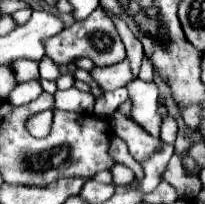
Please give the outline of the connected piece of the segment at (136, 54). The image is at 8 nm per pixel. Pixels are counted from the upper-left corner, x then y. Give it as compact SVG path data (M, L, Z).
M112 17L112 21L116 23L118 33L120 33L120 37L122 37L124 45L126 45L126 59L130 61L132 75L134 75L134 77L138 77L138 73L140 73L140 65L142 65L142 59L144 59L142 43L134 37L134 33L132 33L132 31L122 23L122 21L118 21L118 19L114 19L114 17Z

